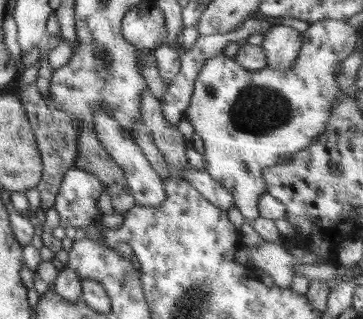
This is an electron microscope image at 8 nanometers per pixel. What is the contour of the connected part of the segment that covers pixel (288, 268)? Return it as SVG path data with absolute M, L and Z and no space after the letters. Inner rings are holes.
M268 241L259 246L248 246L241 243L235 253L235 262L246 265L252 261L252 267L262 269L281 288L288 288L295 277L294 256L286 248L282 247L281 241Z

